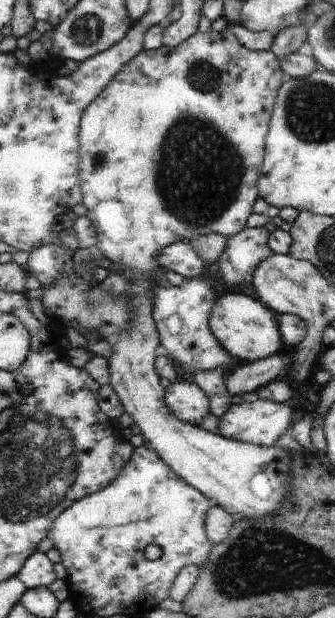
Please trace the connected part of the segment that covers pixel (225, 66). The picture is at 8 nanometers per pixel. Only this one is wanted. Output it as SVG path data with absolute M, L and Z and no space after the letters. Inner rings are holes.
M227 30L222 31L209 31L208 33L197 32L189 40L186 40L181 46L169 47L162 44L158 49L143 49L129 64L126 64L121 68L121 72L117 72L117 76L111 81L101 92L100 96L88 106L85 111L84 117L81 121L81 186L83 186L84 191L84 201L82 204L86 208L86 216L91 218L93 226L97 230L97 236L99 238L99 244L97 246L97 251L100 253L100 257L106 257L113 264L117 264L125 274L125 278L129 282L133 282L133 290L126 297L130 300L133 306L136 307L136 329L129 330L129 334L121 334L121 338L116 340L112 344L112 353L108 358L109 364L111 366L111 382L110 385L113 386L115 392L121 398L123 406L127 414L130 415L133 422L137 424L140 428L140 432L147 438L147 446L160 454L160 457L164 459L169 466L172 467L174 471L181 477L185 479L191 486L200 490L205 496L214 500L217 505L223 506L226 511L230 511L233 514L240 514L244 518L265 518L269 517L269 514L275 514L285 506L285 502L288 502L289 497L289 472L292 469L292 458L288 450L285 448L275 448L273 447L262 447L253 443L239 442L238 440L233 440L232 438L223 438L219 433L207 432L203 428L199 428L197 425L192 423L186 423L180 418L177 418L176 414L173 414L172 410L169 410L167 402L165 402L165 394L167 394L167 389L161 384L161 377L158 373L156 367L156 360L161 352L161 340L160 334L153 316L153 302L155 302L154 288L157 286L154 283L151 274L157 272L157 270L163 270L160 263L161 250L165 247L171 246L172 244L181 241L192 241L201 237L203 234L208 235L209 233L217 233L226 236L227 238L239 234L245 230L247 226L247 220L251 218L251 214L257 211L261 207L260 198L260 187L258 186L258 181L262 173L262 166L264 165L264 158L266 152L266 145L268 144L268 134L269 126L271 126L271 121L273 118L273 110L275 110L275 105L278 99L278 94L280 93L280 88L283 84L283 73L284 67L281 66L280 59L277 55L269 51L252 51L249 47L246 47L244 43L237 38L236 34L229 32ZM101 202L121 202L125 212L131 216L133 220L133 226L131 226L131 240L125 240L125 242L113 242L99 226L99 220L97 220L97 206Z

